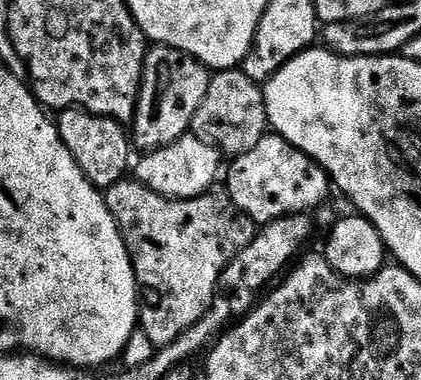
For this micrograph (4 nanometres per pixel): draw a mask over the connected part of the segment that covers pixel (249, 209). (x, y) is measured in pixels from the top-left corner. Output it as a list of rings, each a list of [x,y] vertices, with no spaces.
[[[266,134],[255,149],[236,156],[230,163],[233,164],[227,167],[229,196],[254,224],[264,225],[288,215],[313,213],[316,207],[324,205],[325,198],[326,203],[330,198],[331,180],[327,172],[279,134]]]

